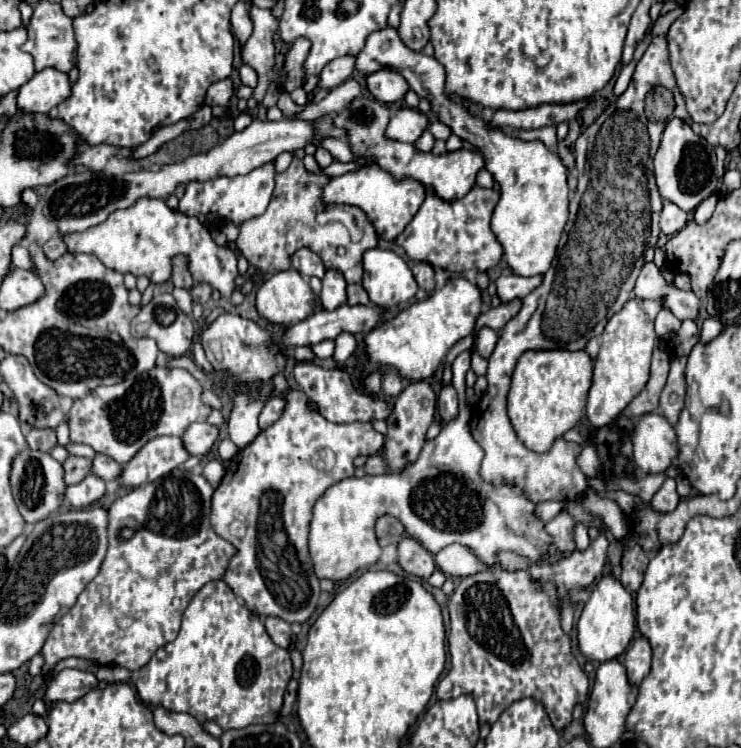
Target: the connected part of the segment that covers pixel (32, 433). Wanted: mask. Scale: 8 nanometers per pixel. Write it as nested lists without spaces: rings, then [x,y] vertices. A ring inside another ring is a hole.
[[[31,428],[27,434],[27,444],[33,450],[43,450],[47,452],[57,444],[57,436],[53,428]]]

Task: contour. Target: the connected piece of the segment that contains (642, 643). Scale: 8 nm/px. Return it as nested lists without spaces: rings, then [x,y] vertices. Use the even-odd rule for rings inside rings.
[[[639,634],[633,640],[633,644],[629,646],[627,656],[625,656],[625,668],[627,668],[629,682],[635,686],[639,686],[641,680],[649,674],[649,670],[651,670],[651,644],[645,636]]]

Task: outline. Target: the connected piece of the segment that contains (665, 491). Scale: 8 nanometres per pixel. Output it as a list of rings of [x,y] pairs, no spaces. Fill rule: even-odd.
[[[667,478],[661,486],[661,490],[653,496],[651,500],[651,506],[655,506],[655,510],[663,510],[663,512],[671,512],[675,510],[675,506],[679,504],[679,494],[675,490],[675,480],[673,478]]]

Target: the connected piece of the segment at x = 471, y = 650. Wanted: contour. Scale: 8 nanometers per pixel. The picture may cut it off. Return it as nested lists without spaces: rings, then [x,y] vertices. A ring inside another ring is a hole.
[[[491,566],[461,580],[449,598],[449,616],[451,668],[437,686],[439,700],[471,694],[477,704],[479,724],[495,724],[515,700],[533,698],[545,706],[555,730],[561,732],[571,722],[573,706],[587,698],[589,680],[571,652],[569,636],[561,630],[555,584],[535,584],[525,570],[509,572],[501,566]]]

